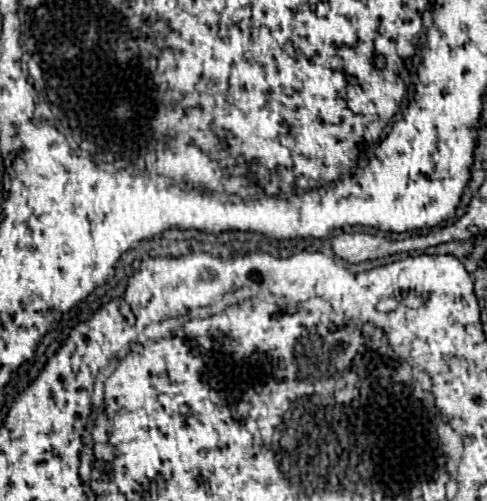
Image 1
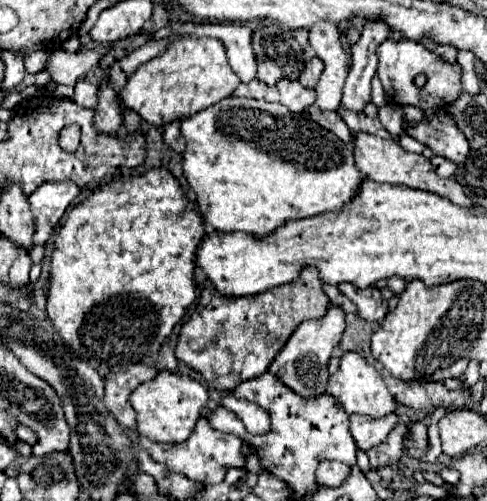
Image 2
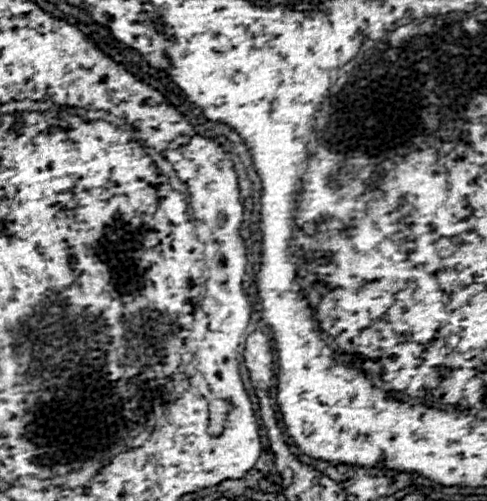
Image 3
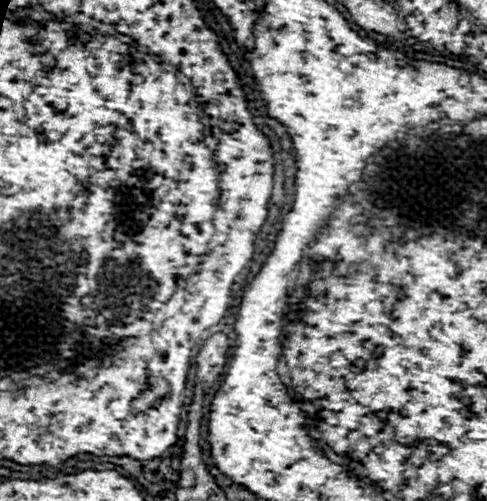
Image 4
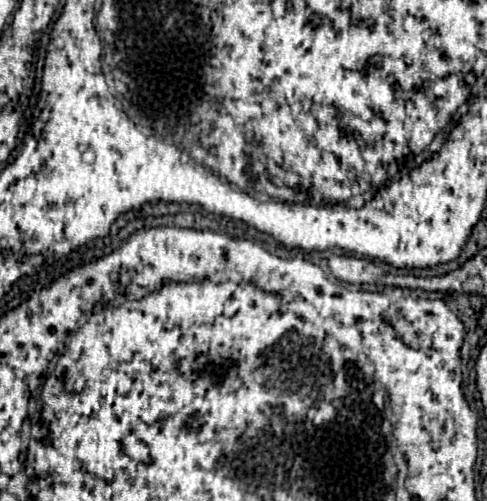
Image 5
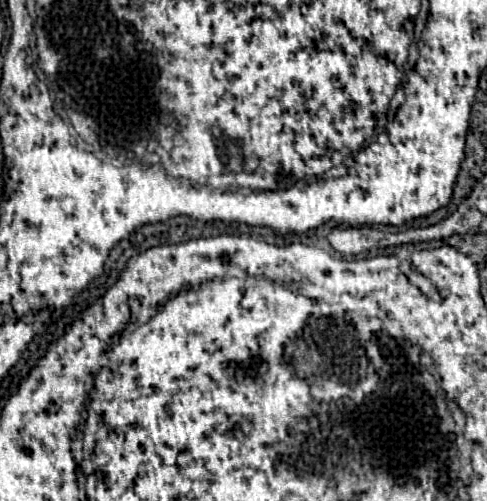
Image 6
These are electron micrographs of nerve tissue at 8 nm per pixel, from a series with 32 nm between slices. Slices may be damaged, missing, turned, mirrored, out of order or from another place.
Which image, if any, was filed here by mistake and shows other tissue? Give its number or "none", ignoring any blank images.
2

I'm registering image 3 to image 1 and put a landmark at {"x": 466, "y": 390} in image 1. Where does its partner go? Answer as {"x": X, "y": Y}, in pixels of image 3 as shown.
{"x": 131, "y": 481}

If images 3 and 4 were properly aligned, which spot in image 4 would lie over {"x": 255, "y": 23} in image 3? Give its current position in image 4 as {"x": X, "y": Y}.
{"x": 346, "y": 46}

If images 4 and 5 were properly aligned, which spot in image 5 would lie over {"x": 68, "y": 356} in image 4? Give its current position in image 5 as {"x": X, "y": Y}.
{"x": 365, "y": 415}

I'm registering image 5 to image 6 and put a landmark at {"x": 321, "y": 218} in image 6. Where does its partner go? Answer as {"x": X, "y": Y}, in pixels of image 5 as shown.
{"x": 328, "y": 239}

